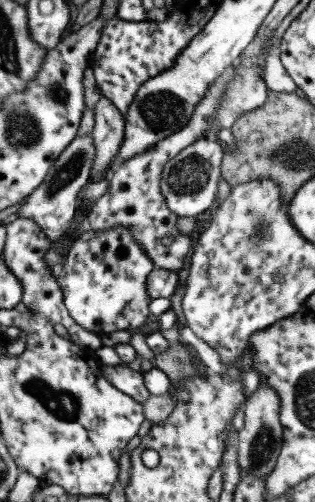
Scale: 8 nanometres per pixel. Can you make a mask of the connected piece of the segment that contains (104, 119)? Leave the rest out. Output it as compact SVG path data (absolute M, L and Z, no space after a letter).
M101 97L94 108L95 125L92 140L96 148L96 157L90 167L90 182L100 182L109 177L106 172L110 162L120 152L124 142L124 115L118 110L114 102Z

